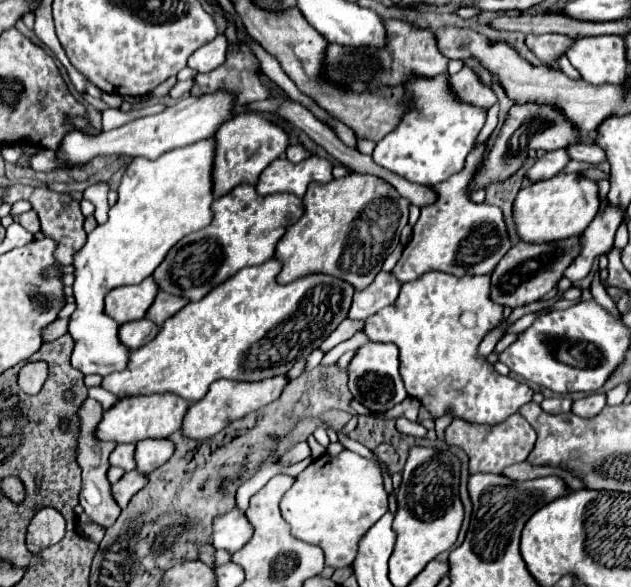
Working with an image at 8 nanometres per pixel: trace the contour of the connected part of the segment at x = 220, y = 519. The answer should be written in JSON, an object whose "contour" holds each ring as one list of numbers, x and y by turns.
{"contour":[[235,506,231,512,223,516,215,516,213,520,213,544,215,548,225,548,229,552,237,552,251,538,251,522,247,514]]}

